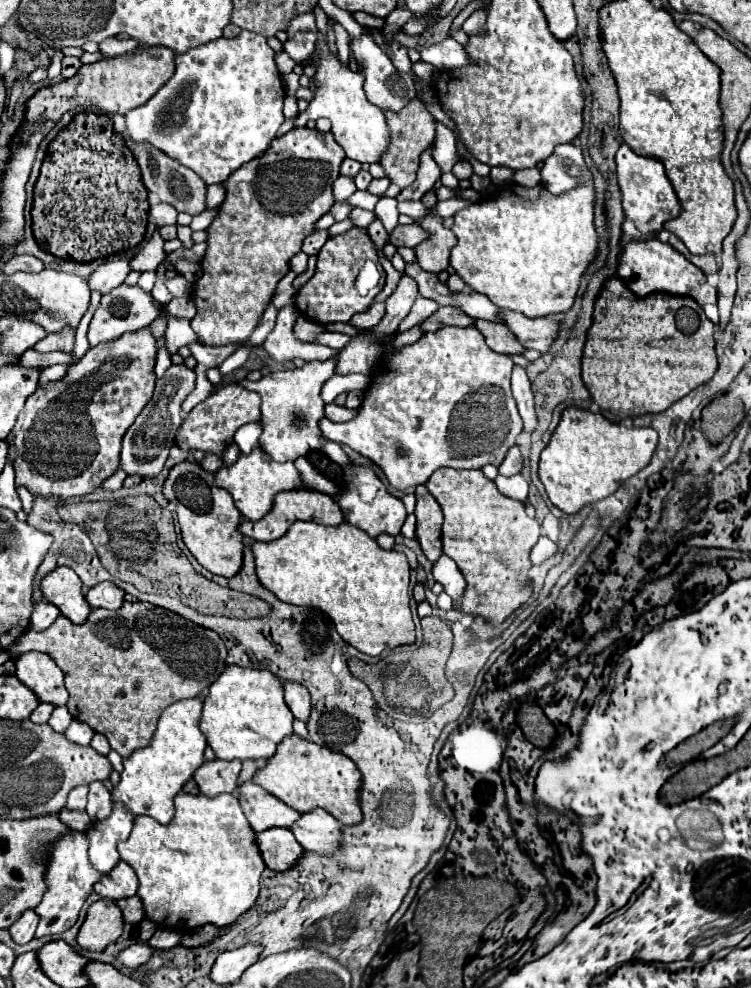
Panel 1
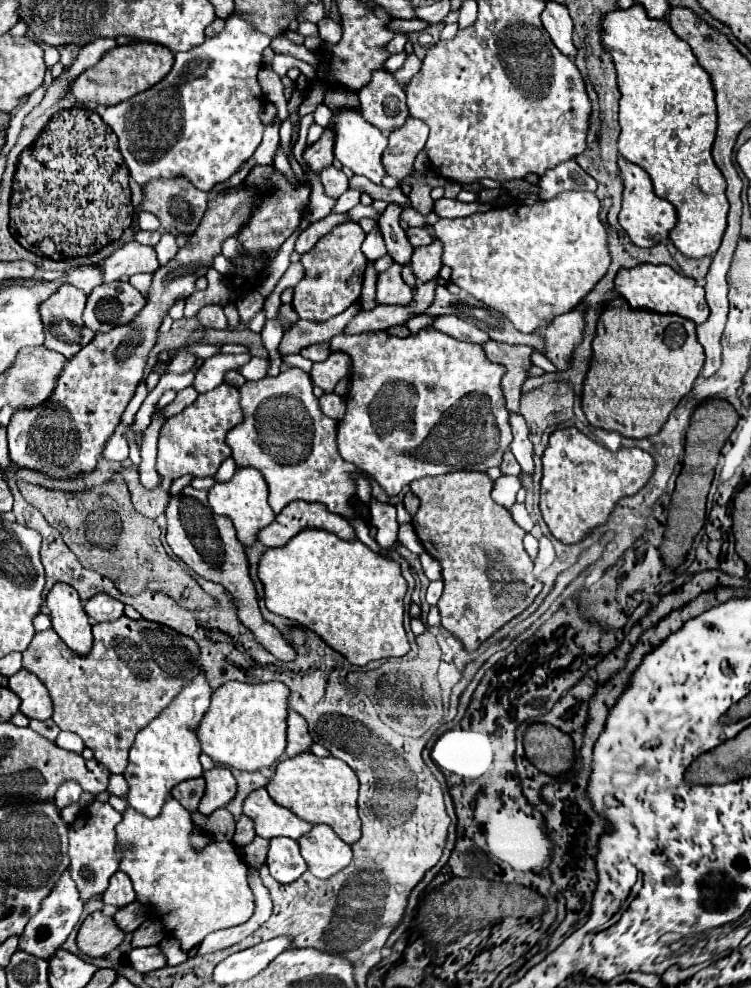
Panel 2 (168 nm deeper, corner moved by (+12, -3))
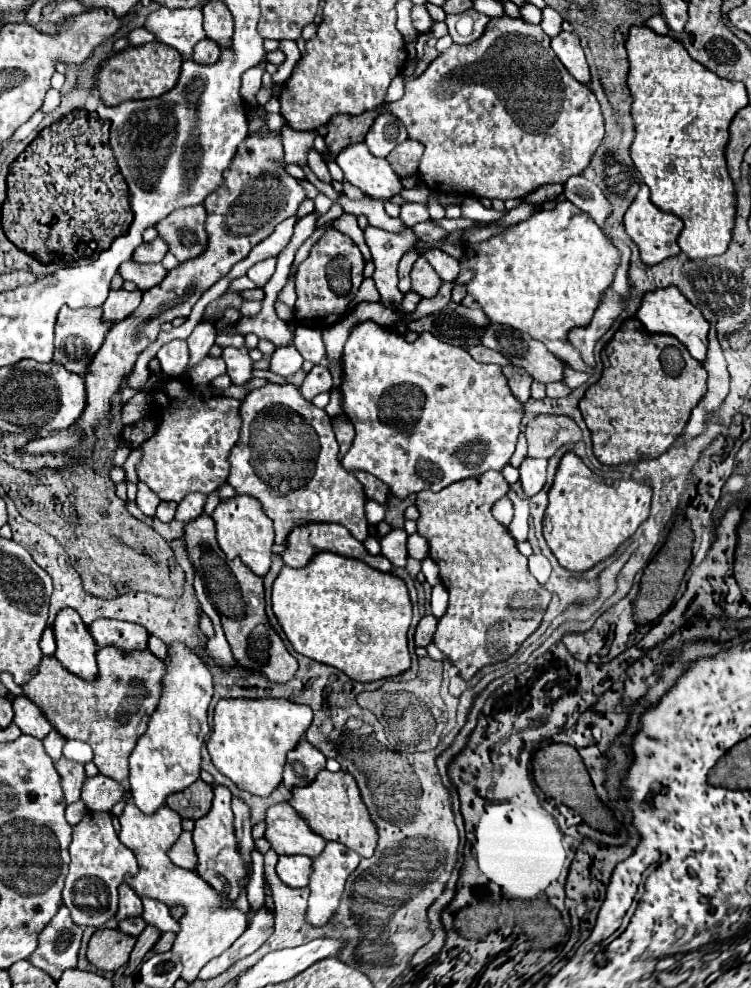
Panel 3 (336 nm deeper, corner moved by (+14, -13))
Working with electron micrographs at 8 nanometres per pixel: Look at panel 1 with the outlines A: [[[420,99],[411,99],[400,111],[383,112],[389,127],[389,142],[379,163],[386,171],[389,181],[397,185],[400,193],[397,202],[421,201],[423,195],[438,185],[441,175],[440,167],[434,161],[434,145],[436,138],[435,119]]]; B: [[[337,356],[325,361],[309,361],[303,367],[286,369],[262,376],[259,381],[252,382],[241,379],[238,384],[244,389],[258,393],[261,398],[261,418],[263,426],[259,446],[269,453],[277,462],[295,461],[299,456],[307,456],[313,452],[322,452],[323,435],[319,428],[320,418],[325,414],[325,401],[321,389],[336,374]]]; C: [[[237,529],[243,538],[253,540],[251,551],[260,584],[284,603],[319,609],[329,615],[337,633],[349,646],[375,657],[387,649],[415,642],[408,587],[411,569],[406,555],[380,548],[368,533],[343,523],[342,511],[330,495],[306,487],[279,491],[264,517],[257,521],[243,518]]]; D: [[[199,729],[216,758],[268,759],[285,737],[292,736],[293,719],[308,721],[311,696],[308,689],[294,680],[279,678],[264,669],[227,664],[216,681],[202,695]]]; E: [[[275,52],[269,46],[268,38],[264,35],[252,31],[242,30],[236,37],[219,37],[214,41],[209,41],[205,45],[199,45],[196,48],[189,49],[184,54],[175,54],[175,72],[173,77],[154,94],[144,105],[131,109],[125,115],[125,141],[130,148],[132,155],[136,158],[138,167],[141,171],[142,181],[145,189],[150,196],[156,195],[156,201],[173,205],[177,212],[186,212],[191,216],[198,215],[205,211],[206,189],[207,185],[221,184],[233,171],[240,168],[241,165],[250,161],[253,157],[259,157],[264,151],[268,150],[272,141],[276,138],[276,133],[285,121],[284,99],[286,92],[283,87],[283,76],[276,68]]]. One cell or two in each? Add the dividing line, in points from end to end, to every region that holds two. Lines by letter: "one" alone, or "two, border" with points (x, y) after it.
A: two, border (434, 140), (419, 155), (418, 167), (413, 183), (402, 189)
B: one
C: two, border (342, 523), (328, 525), (298, 519), (294, 520), (278, 538), (253, 542)
D: two, border (281, 678), (280, 682), (284, 701), (295, 717)
E: two, border (125, 136), (154, 144), (191, 168), (207, 184)

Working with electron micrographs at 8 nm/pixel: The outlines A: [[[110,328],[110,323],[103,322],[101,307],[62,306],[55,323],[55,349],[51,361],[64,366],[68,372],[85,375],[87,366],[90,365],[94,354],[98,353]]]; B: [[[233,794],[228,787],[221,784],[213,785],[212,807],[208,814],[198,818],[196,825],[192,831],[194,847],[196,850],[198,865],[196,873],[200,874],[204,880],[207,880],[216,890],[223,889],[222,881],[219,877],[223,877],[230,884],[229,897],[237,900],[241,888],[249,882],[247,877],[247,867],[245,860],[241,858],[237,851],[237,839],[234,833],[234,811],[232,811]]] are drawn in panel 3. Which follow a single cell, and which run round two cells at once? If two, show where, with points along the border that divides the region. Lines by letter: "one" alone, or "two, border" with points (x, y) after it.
A: one
B: one

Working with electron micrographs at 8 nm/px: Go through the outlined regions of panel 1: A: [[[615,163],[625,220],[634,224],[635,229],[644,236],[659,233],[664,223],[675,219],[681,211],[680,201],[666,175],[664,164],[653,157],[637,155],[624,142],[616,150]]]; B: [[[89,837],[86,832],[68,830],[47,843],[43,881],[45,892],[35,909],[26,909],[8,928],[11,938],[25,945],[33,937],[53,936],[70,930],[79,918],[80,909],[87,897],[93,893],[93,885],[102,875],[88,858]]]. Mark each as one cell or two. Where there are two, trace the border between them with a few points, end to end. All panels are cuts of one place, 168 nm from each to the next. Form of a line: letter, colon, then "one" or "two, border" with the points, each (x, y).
A: one
B: two, border (35, 909), (34, 911), (40, 917), (39, 923), (35, 928), (35, 936)

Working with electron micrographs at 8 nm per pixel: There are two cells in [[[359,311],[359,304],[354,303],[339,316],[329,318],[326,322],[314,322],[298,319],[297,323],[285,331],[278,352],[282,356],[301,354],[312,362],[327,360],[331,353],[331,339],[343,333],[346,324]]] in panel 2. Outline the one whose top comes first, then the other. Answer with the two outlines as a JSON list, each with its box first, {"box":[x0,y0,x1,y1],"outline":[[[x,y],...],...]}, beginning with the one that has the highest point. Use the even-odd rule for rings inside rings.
[{"box":[278,303,359,356],"outline":[[[354,303],[339,316],[329,318],[326,322],[314,322],[298,319],[297,323],[285,331],[278,352],[282,356],[298,354],[302,348],[326,339],[332,339],[337,334],[343,333],[346,324],[359,311],[359,304]]]},{"box":[299,339,331,362],"outline":[[[326,339],[309,346],[305,346],[299,352],[304,358],[310,359],[312,362],[321,362],[327,360],[331,353],[331,339]]]}]

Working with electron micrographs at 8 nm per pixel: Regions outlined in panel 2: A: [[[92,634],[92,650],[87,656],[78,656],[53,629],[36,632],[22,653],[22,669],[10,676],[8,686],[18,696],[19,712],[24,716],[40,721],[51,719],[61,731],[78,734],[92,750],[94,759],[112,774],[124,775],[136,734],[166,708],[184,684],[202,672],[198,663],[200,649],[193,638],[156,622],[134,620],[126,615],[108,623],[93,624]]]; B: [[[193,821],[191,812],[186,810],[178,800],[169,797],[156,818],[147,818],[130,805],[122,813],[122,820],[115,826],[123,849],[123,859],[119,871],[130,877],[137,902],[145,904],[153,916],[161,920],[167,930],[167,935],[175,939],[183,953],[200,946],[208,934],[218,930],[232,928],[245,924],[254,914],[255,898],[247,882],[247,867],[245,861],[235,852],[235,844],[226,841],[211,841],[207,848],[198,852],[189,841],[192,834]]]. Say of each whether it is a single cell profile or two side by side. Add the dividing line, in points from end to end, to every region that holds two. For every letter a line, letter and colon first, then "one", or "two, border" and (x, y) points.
A: two, border (22, 669), (35, 675), (47, 690), (52, 704), (51, 718)
B: one

